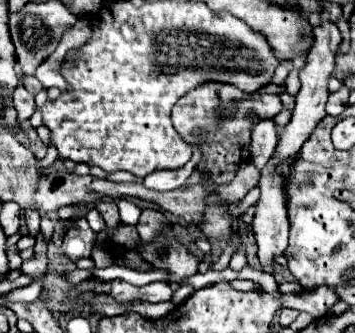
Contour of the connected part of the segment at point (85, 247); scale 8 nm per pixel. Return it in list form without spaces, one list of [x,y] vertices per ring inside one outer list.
[[[77,219],[71,223],[63,237],[63,255],[67,255],[71,261],[77,261],[79,257],[91,257],[91,249],[95,245],[95,233],[89,229],[85,219]]]

